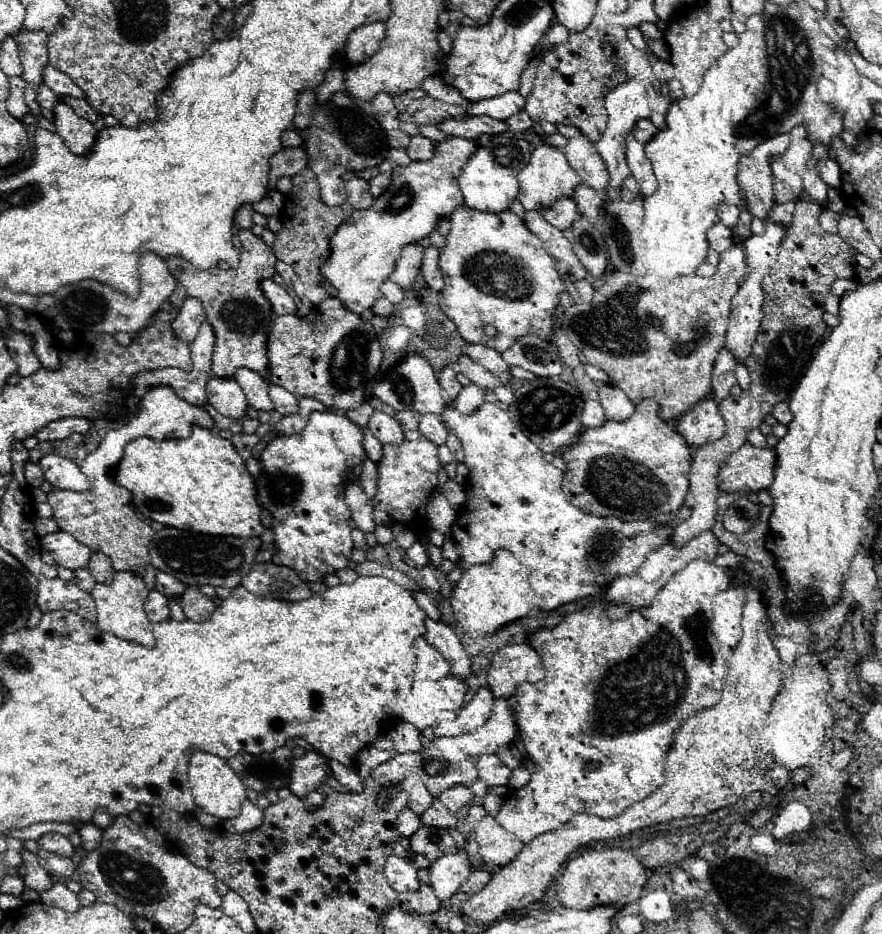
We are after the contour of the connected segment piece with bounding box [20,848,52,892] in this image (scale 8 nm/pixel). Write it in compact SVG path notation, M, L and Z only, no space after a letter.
M22 850L22 860L24 860L24 868L26 868L26 876L24 876L24 886L36 892L44 892L52 886L52 878L48 876L48 872L38 864L36 854L32 854L30 850Z

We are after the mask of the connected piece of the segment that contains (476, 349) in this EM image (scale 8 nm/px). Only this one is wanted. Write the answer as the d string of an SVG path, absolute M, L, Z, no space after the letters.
M470 344L466 348L466 354L478 364L482 364L484 368L488 368L490 372L502 376L502 380L508 380L508 364L502 360L502 356L496 350L480 346L480 344Z

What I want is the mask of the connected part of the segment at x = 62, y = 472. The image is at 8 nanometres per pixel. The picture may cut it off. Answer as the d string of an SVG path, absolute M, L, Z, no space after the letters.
M46 454L40 458L40 468L44 472L44 478L54 486L62 490L90 490L90 480L80 472L78 464L58 456L58 454Z

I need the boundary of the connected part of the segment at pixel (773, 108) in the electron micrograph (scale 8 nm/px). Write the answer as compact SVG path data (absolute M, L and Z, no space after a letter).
M766 2L764 12L746 20L746 30L740 34L738 46L730 48L716 60L704 74L700 90L690 98L672 100L666 112L666 128L658 130L648 144L644 144L646 156L652 162L658 190L644 198L646 218L642 224L642 240L650 254L656 254L654 266L666 268L666 276L692 274L698 264L704 262L708 252L706 230L718 222L716 206L742 204L740 188L736 182L736 164L740 156L748 156L760 142L788 134L792 128L804 122L804 110L816 102L816 82L822 76L820 62L814 62L808 38L800 32L800 8L792 2L788 8Z

